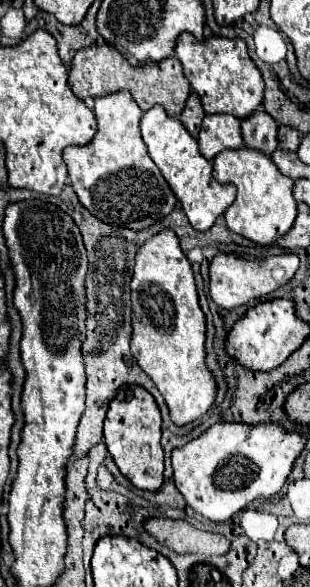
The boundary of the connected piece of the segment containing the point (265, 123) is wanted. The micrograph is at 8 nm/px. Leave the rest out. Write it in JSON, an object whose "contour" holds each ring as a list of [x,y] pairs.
{"contour":[[[257,109],[251,117],[245,117],[241,129],[247,147],[263,151],[267,155],[277,149],[277,121],[263,109]]]}

